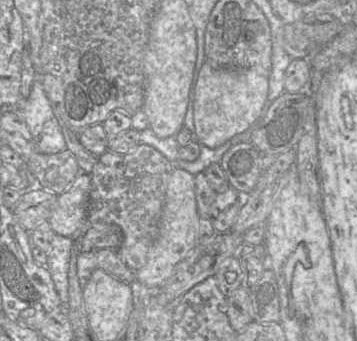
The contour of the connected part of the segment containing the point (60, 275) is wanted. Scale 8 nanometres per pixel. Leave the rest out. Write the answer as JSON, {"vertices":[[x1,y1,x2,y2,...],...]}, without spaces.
{"vertices":[[54,233,49,250,46,252,45,267,53,280,56,292,63,305,67,305,68,270,73,239]]}

